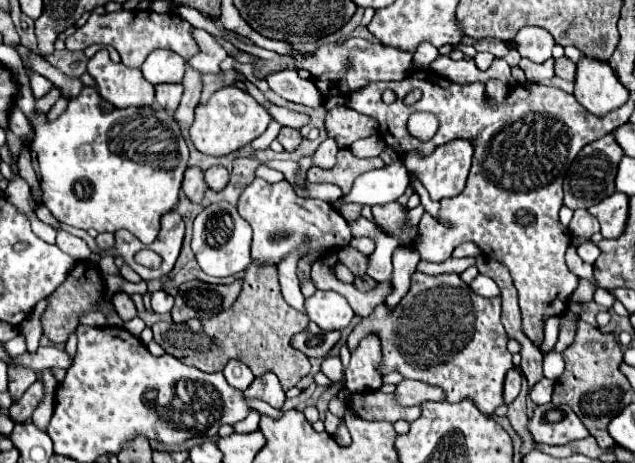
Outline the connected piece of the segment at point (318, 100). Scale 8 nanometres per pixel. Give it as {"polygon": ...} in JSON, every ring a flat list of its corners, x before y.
{"polygon":[[279,71,267,77,267,85,285,101,307,105,307,107,319,107,323,103,321,93,317,91,315,83,311,79,301,79,297,71]]}

